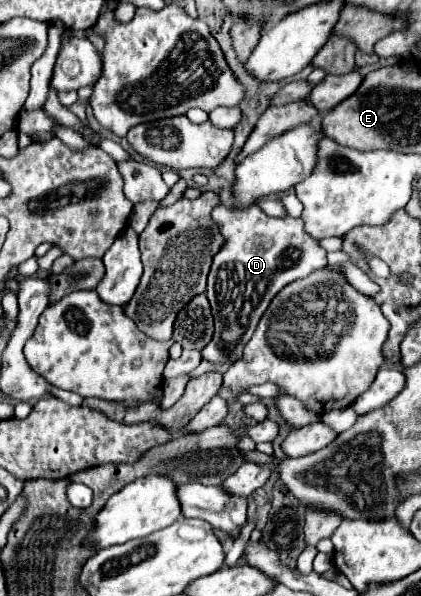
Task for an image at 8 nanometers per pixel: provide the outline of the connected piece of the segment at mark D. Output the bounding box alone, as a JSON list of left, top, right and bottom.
[201,205,327,361]

